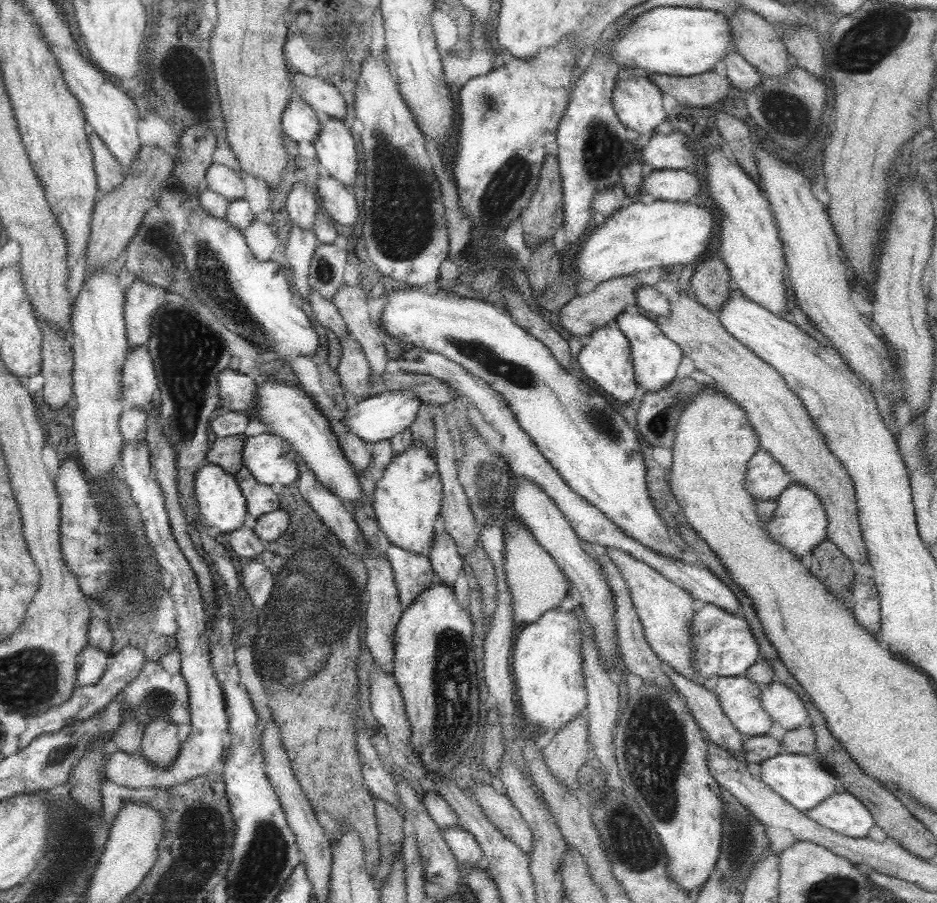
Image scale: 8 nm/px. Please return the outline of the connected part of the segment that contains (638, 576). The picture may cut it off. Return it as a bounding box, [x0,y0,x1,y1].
[604,548,702,685]

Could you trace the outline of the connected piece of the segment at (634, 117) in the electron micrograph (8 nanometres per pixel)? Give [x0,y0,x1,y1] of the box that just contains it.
[612,75,665,136]

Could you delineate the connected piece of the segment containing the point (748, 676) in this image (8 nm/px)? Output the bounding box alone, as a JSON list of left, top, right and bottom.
[712,652,773,740]

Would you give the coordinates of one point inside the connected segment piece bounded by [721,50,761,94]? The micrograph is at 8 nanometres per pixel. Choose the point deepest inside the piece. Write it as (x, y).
(739, 73)

